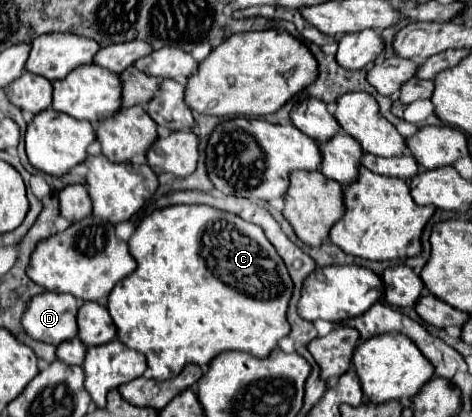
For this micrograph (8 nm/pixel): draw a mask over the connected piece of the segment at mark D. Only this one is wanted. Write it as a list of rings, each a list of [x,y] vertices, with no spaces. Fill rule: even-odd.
[[[43,291],[29,301],[21,323],[29,337],[43,343],[59,345],[65,339],[77,337],[75,317],[75,297]]]

